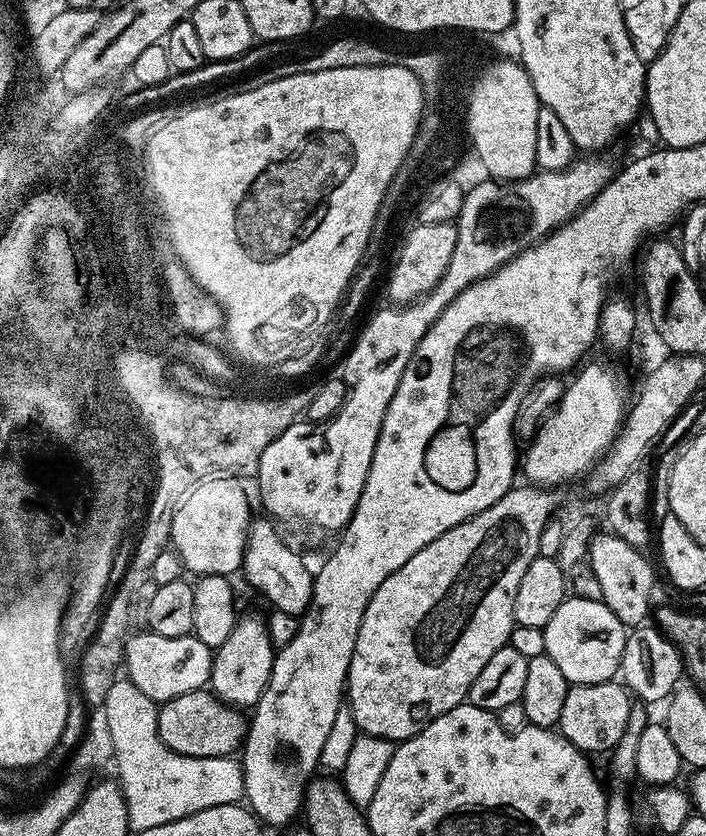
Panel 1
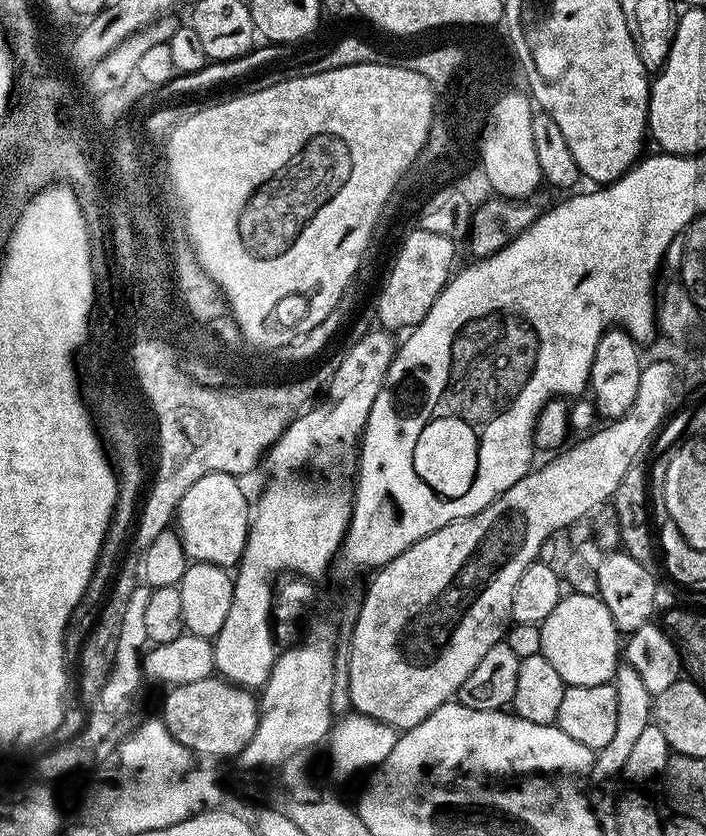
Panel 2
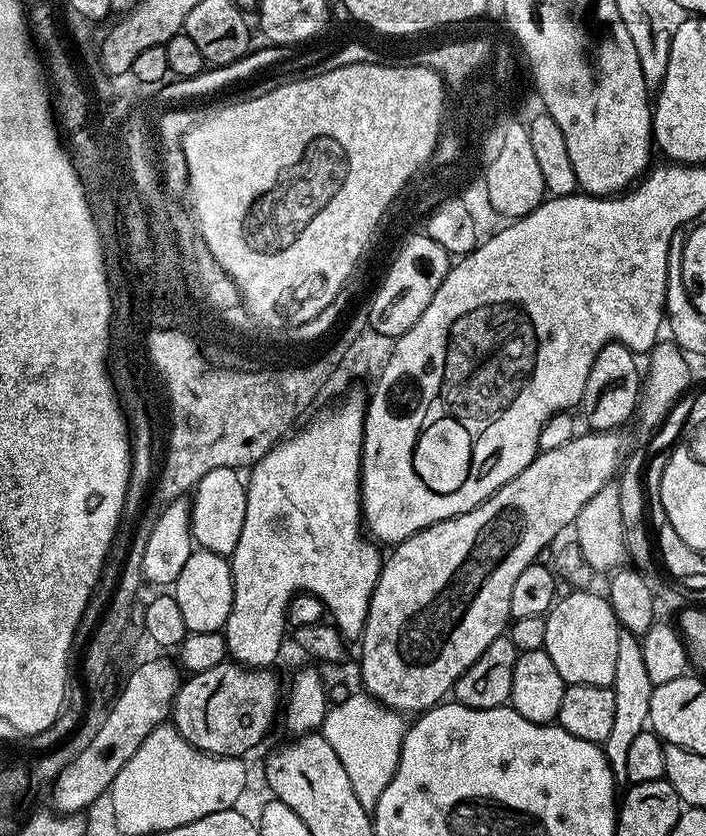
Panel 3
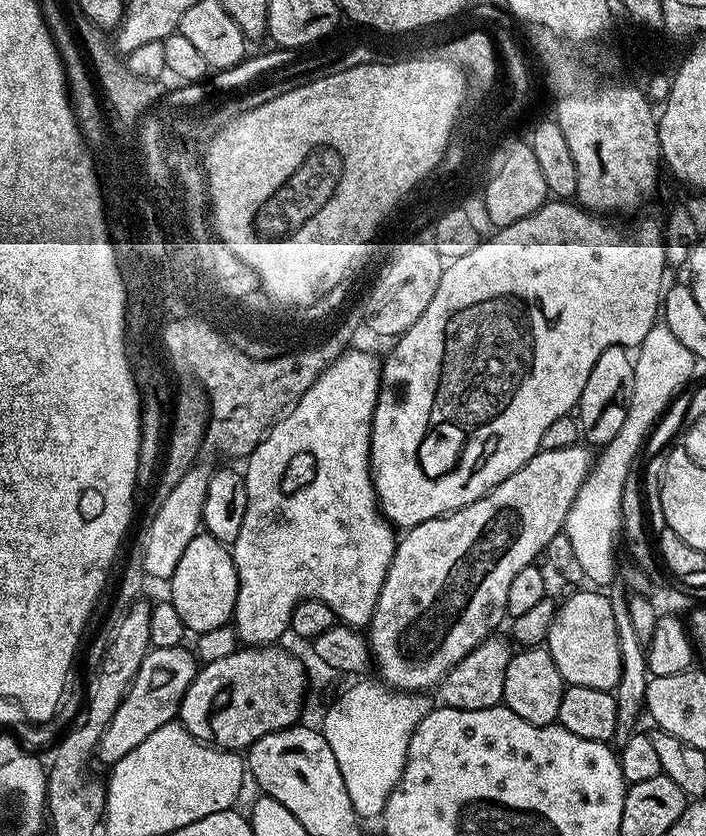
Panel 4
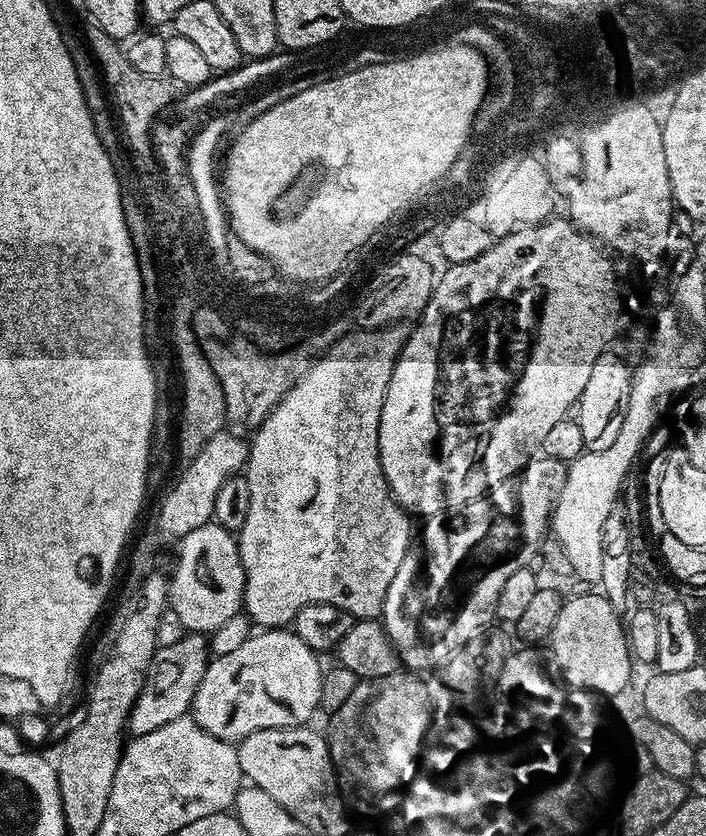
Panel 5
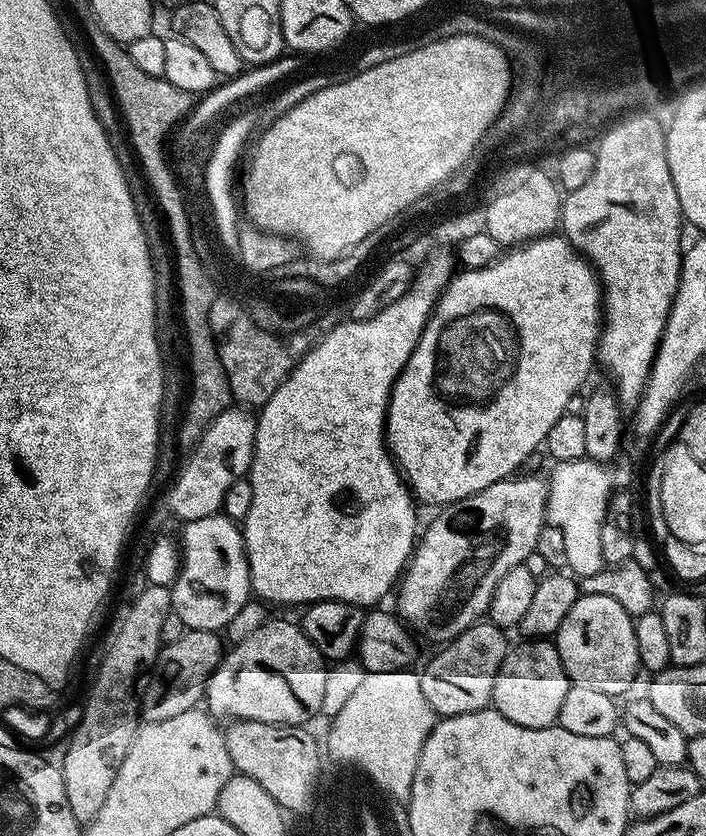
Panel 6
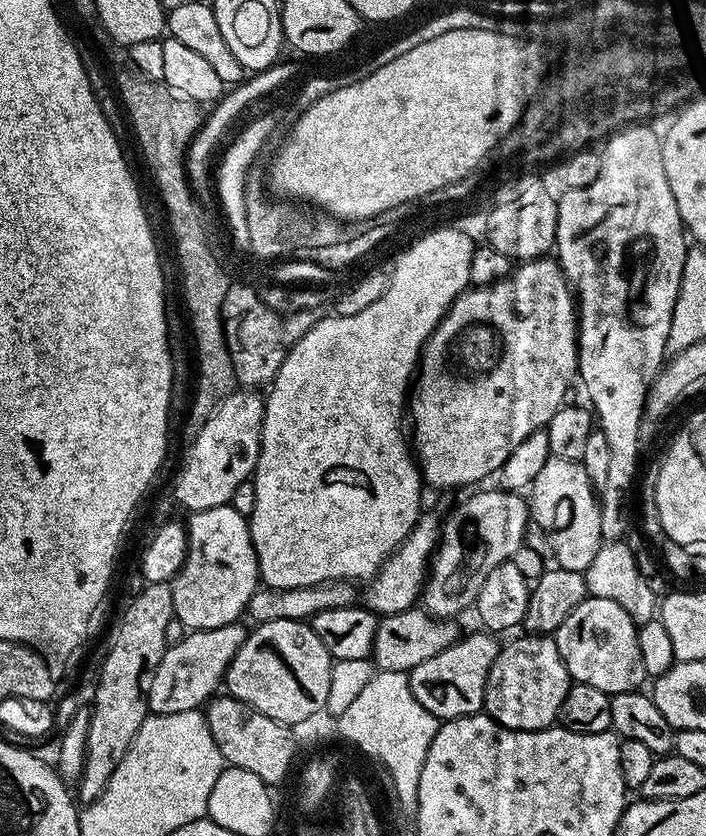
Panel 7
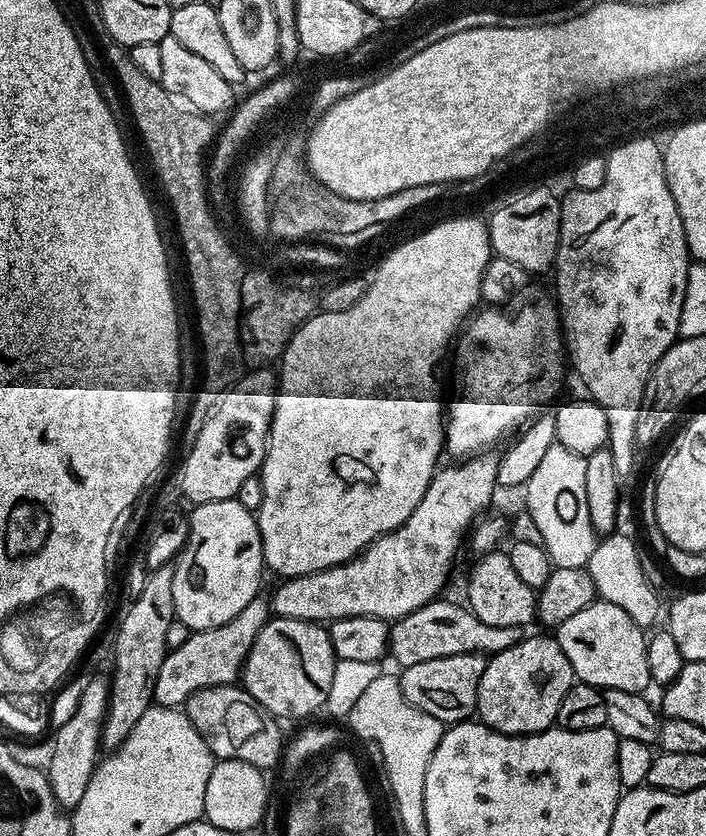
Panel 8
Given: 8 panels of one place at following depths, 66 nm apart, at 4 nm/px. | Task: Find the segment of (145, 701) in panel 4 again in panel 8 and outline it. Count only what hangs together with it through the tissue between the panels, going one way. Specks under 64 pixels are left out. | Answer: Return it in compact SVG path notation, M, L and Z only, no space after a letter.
M258 594L238 615L230 618L230 622L226 622L222 626L214 626L201 632L189 634L186 642L182 642L182 646L169 651L158 670L156 683L152 685L152 695L155 703L161 708L180 708L198 690L203 688L219 688L233 683L241 675L241 669L244 667L244 660L247 658L248 651L254 646L255 639L258 638L259 632L264 624L268 623L269 619L269 601L265 597L263 600L263 595Z

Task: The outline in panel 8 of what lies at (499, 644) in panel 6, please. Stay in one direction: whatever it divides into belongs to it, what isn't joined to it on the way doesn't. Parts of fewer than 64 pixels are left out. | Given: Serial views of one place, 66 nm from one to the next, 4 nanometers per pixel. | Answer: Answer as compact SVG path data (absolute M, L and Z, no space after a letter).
M478 652L450 654L446 658L430 658L430 662L418 662L418 666L410 666L399 673L402 694L410 706L438 718L445 726L459 724L461 720L469 719L476 711L478 682L482 682L482 670L485 663L485 657Z

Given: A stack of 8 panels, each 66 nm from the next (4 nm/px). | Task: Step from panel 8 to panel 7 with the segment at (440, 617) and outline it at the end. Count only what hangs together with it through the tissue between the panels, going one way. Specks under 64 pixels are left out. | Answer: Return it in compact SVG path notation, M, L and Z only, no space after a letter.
M413 606L404 612L395 612L389 616L380 616L376 633L374 634L373 648L370 660L379 671L382 672L412 672L414 666L434 658L434 654L442 654L451 644L461 639L462 631L456 625L457 621L452 618L433 618L419 607Z

